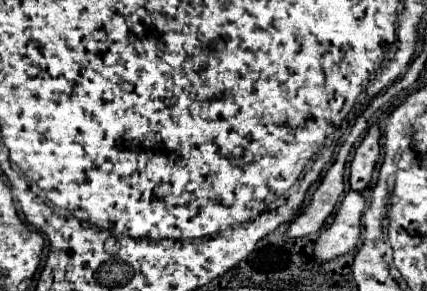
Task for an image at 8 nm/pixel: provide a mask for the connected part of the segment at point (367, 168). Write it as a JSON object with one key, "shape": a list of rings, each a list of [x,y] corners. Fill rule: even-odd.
{"shape":[[[373,124],[367,132],[367,136],[363,138],[363,142],[359,144],[353,162],[351,162],[351,174],[349,174],[349,182],[351,182],[351,190],[363,192],[373,176],[373,168],[379,160],[379,138],[381,138],[381,128],[377,124]]]}

